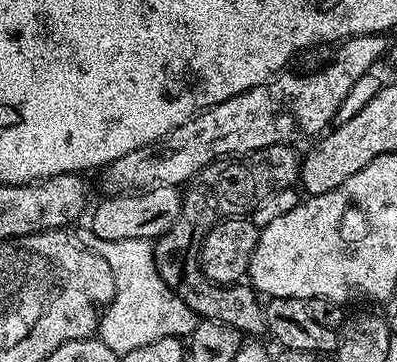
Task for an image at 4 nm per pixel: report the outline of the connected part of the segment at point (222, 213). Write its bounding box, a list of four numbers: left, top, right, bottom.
[154,143,301,291]

